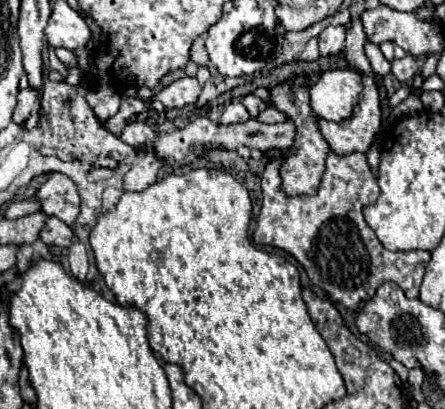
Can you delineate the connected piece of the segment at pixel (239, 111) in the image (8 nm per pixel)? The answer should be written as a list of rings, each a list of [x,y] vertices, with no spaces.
[[[233,99],[231,105],[223,111],[219,123],[229,125],[229,123],[235,123],[235,121],[247,121],[247,119],[249,119],[249,113],[247,113],[247,109],[243,107],[241,99]]]

